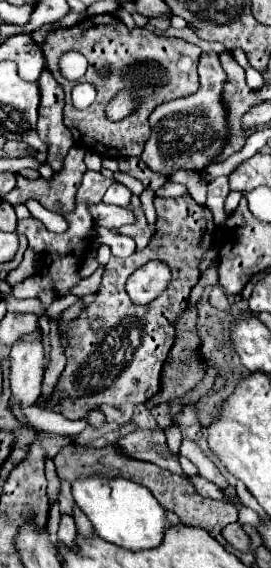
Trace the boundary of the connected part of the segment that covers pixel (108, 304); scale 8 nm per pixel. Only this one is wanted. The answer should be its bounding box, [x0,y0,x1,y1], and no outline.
[49,196,215,420]

